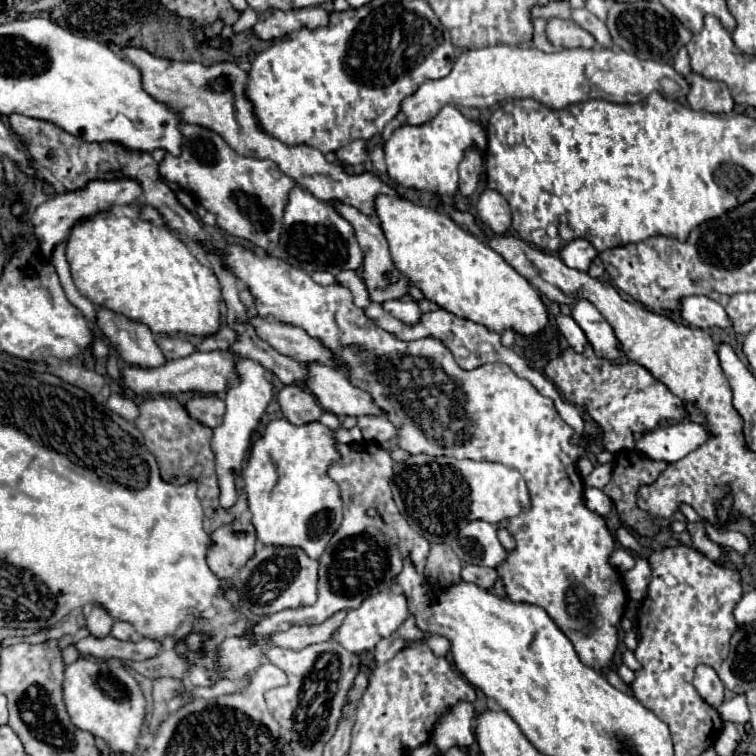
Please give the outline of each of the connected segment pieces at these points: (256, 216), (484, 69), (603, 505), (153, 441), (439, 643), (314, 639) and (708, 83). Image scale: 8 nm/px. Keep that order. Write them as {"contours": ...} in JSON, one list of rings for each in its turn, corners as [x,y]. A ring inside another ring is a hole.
{"contours":[[[[181,122],[183,134],[181,154],[165,154],[159,164],[159,174],[173,184],[187,190],[201,206],[213,212],[227,234],[251,240],[263,250],[273,250],[279,242],[283,210],[287,206],[287,194],[293,190],[295,180],[279,172],[271,160],[239,156],[229,144],[209,128]]],[[[495,44],[477,50],[465,50],[449,76],[441,80],[427,80],[419,90],[401,102],[403,126],[427,124],[445,104],[451,106],[471,106],[471,108],[491,108],[493,104],[509,98],[535,98],[547,108],[561,110],[571,104],[579,104],[591,98],[603,98],[617,104],[631,104],[645,100],[651,92],[661,90],[659,80],[671,78],[681,84],[681,76],[669,66],[653,60],[639,60],[619,48],[607,50],[559,50],[545,54],[537,48],[519,48],[509,44]],[[675,74],[675,78],[673,78]]],[[[585,488],[585,504],[599,516],[607,516],[611,512],[609,496],[599,488]]],[[[153,396],[139,404],[139,416],[135,420],[135,426],[143,430],[143,438],[147,442],[147,450],[155,454],[161,478],[169,484],[181,486],[191,480],[197,482],[197,498],[201,500],[201,506],[205,510],[205,532],[211,534],[223,524],[233,522],[237,516],[247,512],[247,496],[243,492],[243,478],[237,480],[239,486],[239,500],[231,510],[223,510],[219,506],[219,486],[215,476],[215,462],[213,452],[209,448],[211,442],[211,428],[203,426],[201,422],[195,422],[187,410],[171,396]]],[[[427,636],[421,642],[427,644],[433,650],[435,656],[447,656],[449,654],[449,648],[451,648],[449,640],[447,638],[441,638],[441,636]]],[[[341,610],[341,612],[333,614],[331,618],[327,618],[327,622],[321,622],[317,626],[291,626],[291,630],[271,634],[269,644],[281,646],[281,648],[291,648],[291,650],[301,650],[301,648],[305,648],[309,644],[325,642],[339,628],[345,614],[347,614],[347,610]]],[[[691,72],[685,80],[691,86],[687,102],[693,110],[705,110],[713,114],[729,114],[733,110],[733,98],[723,82],[707,80],[695,72]]]]}

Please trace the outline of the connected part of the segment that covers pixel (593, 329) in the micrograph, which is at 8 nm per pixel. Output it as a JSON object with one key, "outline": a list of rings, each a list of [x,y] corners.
{"outline":[[[581,298],[579,302],[573,304],[571,310],[571,318],[579,324],[579,328],[585,332],[589,344],[595,348],[595,352],[601,358],[613,360],[619,356],[619,342],[611,330],[611,326],[605,322],[605,318],[599,314],[599,310],[587,302],[585,298]]]}

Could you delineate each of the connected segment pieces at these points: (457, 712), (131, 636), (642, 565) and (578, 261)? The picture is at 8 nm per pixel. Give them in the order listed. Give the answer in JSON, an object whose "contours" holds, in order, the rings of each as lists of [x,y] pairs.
{"contours":[[[[457,702],[453,708],[449,708],[445,714],[441,714],[439,722],[433,728],[433,742],[439,748],[439,754],[453,746],[471,746],[473,736],[473,724],[475,724],[475,710],[469,702]]],[[[117,620],[117,622],[113,624],[111,636],[117,638],[117,640],[131,640],[131,642],[141,640],[141,636],[135,632],[135,628],[133,628],[129,622],[121,622],[121,620]]],[[[645,557],[635,560],[635,566],[621,574],[623,588],[631,600],[643,600],[647,594],[647,584],[651,580],[651,568]]],[[[571,240],[565,244],[559,256],[567,266],[577,268],[577,270],[587,270],[593,258],[597,256],[597,250],[587,240]]]]}

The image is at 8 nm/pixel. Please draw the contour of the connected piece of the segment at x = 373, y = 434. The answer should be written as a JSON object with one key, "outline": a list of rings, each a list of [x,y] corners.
{"outline":[[[357,416],[357,428],[363,432],[363,438],[367,442],[375,442],[375,444],[383,444],[397,436],[397,428],[385,416],[383,418]]]}

